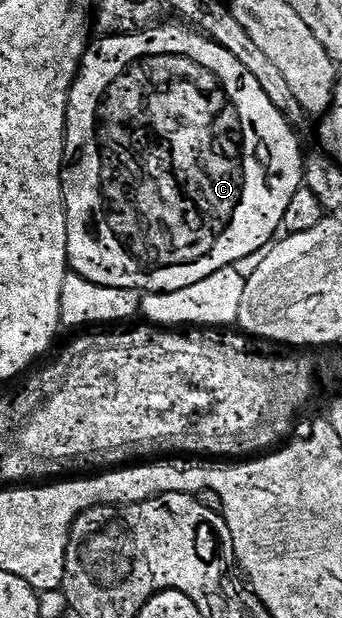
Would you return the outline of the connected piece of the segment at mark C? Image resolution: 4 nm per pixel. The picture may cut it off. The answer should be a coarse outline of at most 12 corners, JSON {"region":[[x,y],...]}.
{"region":[[183,22],[89,42],[68,265],[165,295],[259,256],[297,128]]}

